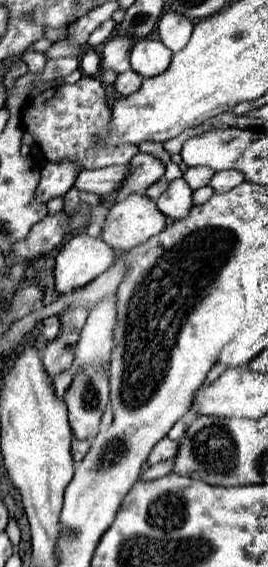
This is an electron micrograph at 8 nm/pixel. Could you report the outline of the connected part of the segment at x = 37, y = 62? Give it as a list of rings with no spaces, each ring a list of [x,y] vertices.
[[[26,48],[22,54],[22,60],[28,64],[30,72],[42,72],[44,64],[46,64],[46,56],[42,52],[36,52],[32,48]]]

